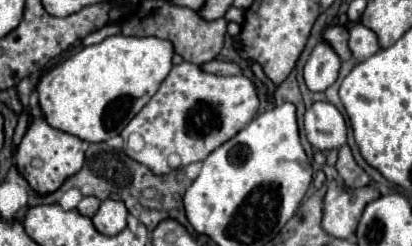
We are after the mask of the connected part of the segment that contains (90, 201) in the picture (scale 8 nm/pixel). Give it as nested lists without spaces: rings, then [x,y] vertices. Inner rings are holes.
[[[85,196],[81,202],[79,202],[79,206],[77,206],[77,212],[79,214],[85,214],[85,216],[93,216],[95,212],[97,212],[97,208],[99,208],[99,200],[95,198],[95,196]]]

